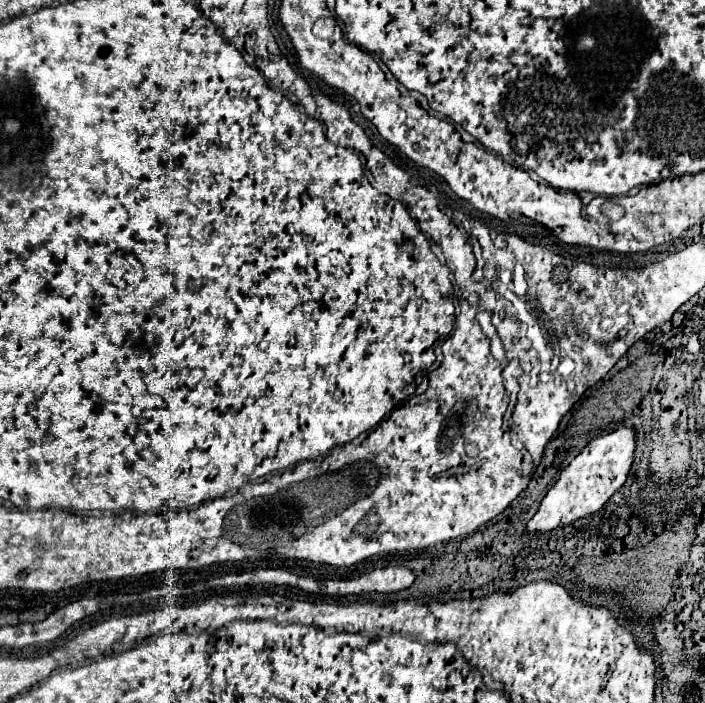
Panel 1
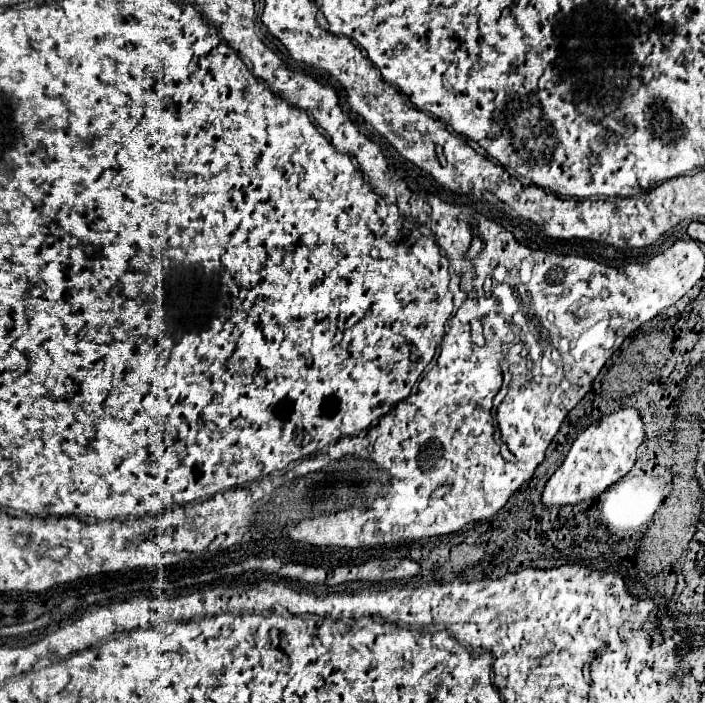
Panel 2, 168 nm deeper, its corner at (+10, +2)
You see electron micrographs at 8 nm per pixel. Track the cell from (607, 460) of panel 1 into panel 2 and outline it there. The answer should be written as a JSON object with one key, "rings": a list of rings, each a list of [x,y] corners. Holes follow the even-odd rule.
{"rings":[[[634,407],[618,409],[606,415],[602,421],[590,425],[584,433],[576,437],[564,463],[556,469],[556,473],[546,483],[542,493],[542,503],[568,505],[568,503],[580,503],[598,497],[602,491],[606,491],[606,487],[622,479],[634,467],[638,457],[636,451],[644,443],[644,439],[646,439],[644,423]]]}

